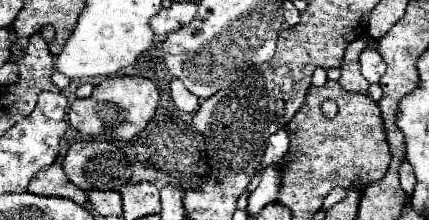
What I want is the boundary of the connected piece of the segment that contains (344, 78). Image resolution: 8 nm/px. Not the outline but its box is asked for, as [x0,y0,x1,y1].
[340,36,370,96]

